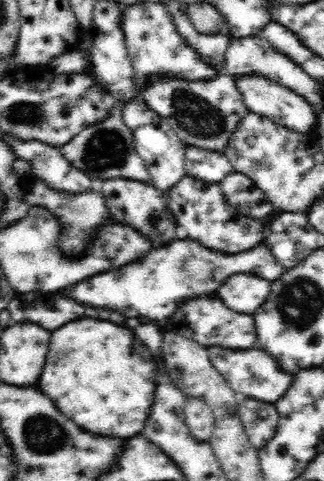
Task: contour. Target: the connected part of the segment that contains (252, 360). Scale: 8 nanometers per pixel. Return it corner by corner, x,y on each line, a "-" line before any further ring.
207,346
207,355
227,383
236,391
239,398
253,398
272,404
289,389
293,374
287,374
279,370
277,362
271,355
257,348
233,349
221,346

